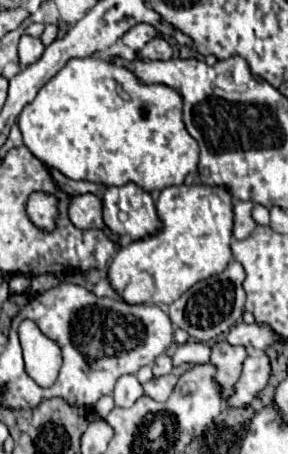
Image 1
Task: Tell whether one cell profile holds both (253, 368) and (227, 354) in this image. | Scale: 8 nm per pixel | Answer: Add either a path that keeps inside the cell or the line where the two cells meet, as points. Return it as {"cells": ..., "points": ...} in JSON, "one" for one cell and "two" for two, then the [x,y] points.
{"cells":"two","points":[[225,399],[229,395],[231,395],[232,392],[234,392],[236,382],[238,382],[240,376],[242,375],[244,362],[250,353]]}

